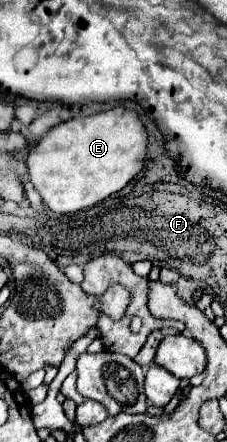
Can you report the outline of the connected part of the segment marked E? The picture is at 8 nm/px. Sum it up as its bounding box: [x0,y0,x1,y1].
[27,105,147,213]

